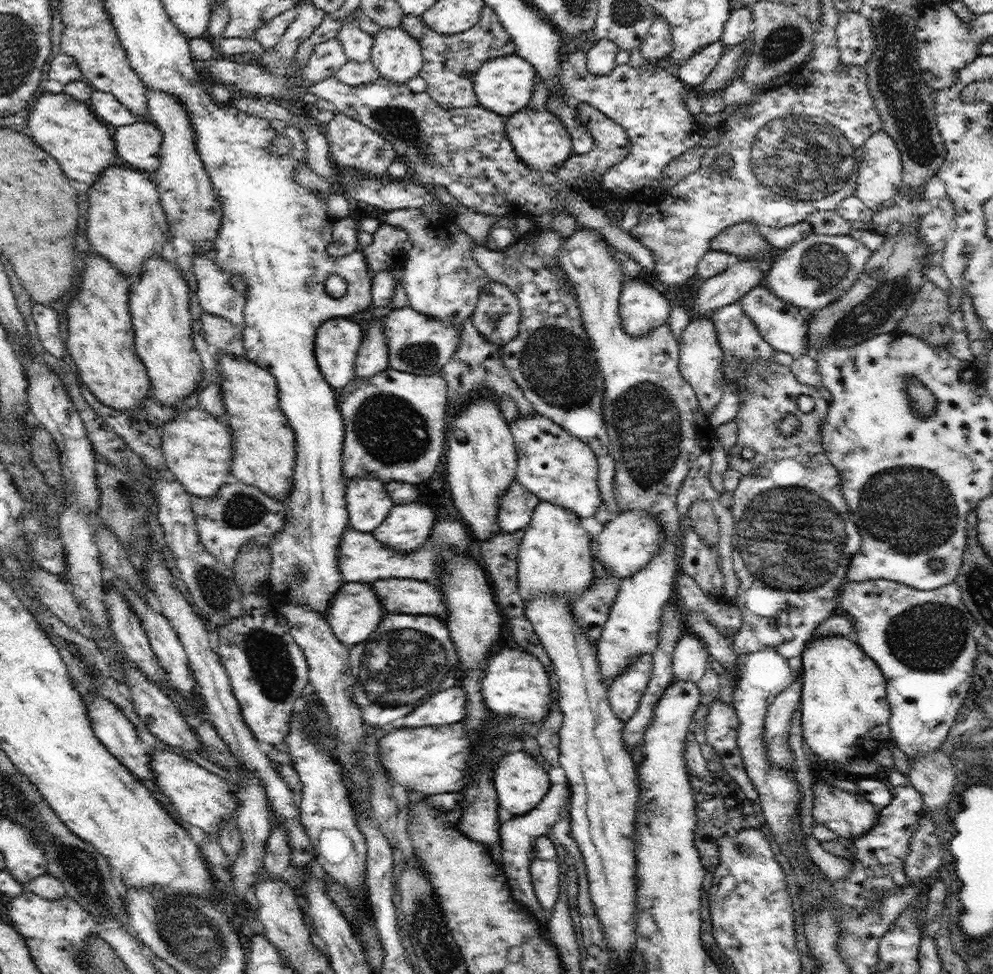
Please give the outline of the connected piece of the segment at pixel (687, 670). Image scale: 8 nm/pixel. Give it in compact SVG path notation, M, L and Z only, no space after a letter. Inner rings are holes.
M694 632L679 639L672 658L673 678L699 682L710 668L711 659L706 643Z

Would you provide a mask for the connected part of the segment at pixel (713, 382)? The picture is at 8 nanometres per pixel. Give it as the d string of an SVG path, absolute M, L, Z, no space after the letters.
M691 318L689 326L679 338L679 372L696 392L700 408L707 417L714 412L722 398L725 380L722 373L723 350L718 343L714 323L708 318Z

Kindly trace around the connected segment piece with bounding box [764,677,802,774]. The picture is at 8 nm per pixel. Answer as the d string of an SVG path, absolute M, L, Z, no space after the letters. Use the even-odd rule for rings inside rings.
M802 679L794 680L790 686L782 690L770 704L764 718L764 741L768 747L768 757L787 772L795 774L794 754L790 750L791 720L794 710L800 708L802 698Z

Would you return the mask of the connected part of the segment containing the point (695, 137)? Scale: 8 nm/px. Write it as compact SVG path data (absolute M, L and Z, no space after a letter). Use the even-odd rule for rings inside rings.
M720 40L690 55L686 63L680 65L676 71L667 65L648 68L648 62L642 62L642 66L636 68L627 63L616 65L606 76L594 76L588 70L586 52L580 50L570 53L564 57L558 76L563 96L556 97L556 92L549 92L550 98L546 108L562 120L569 130L577 154L586 153L592 148L590 128L578 119L578 106L594 106L614 122L620 123L630 137L631 150L622 162L614 164L606 171L602 186L626 206L645 205L655 200L666 166L704 142L703 127L688 110L688 105L683 102L683 95L688 91L687 88L703 84L725 50L725 45Z

